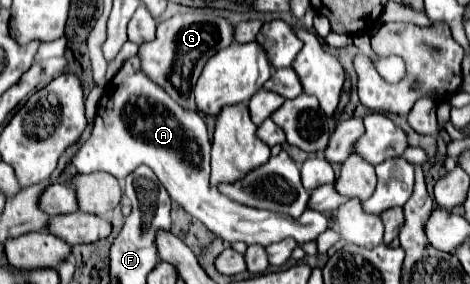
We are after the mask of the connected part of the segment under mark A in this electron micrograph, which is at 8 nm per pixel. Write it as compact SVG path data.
M138 55L130 57L110 85L106 85L92 135L72 163L78 173L106 171L118 179L124 179L140 165L148 165L176 203L202 221L212 233L230 243L244 241L248 245L270 245L286 237L306 243L328 229L328 219L320 211L310 209L300 219L290 219L290 215L242 207L214 191L214 187L210 187L210 137L206 123L196 111L182 111L182 107L178 107L178 103L174 103L174 99L142 71Z

